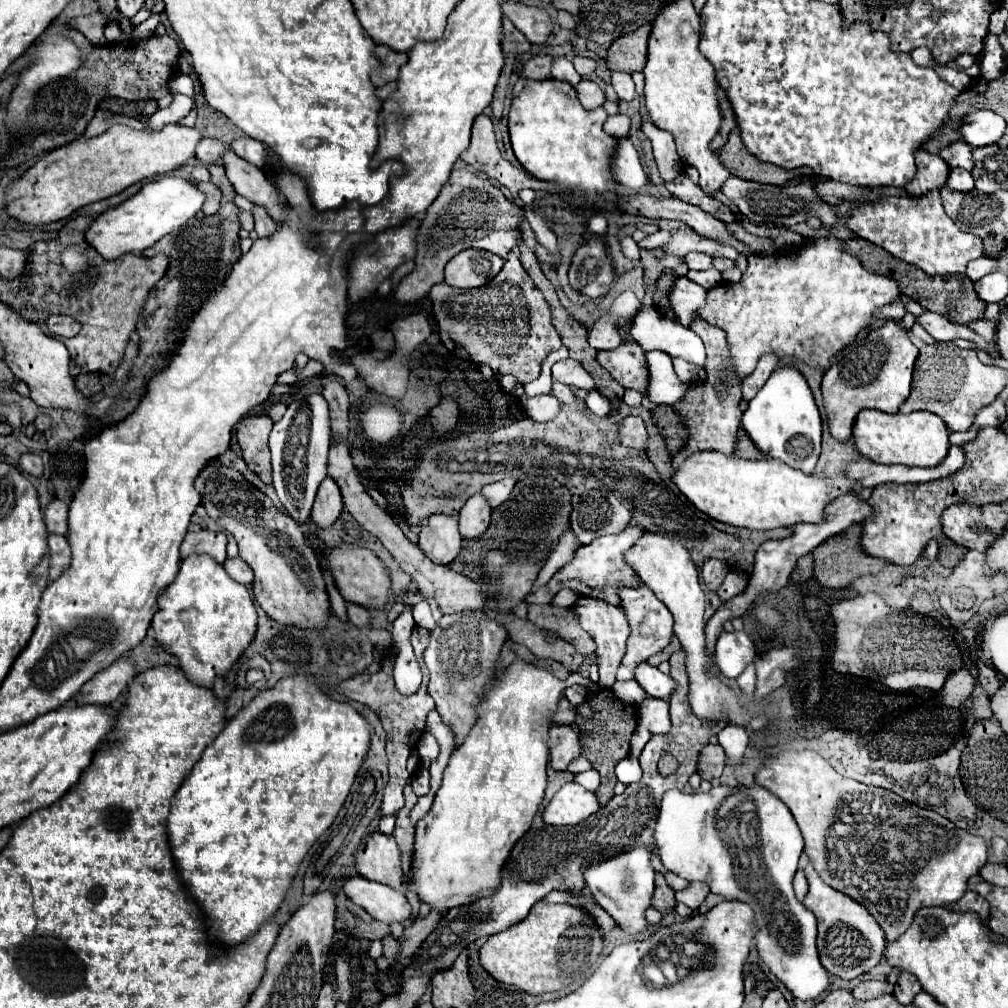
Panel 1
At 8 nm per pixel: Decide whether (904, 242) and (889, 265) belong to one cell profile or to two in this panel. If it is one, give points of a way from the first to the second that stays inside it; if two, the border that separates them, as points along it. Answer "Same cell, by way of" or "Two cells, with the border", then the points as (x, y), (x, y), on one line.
Two cells, with the border (861, 237), (884, 248), (888, 253), (895, 255), (897, 258), (909, 262), (909, 264), (914, 264), (917, 268), (921, 268), (921, 270), (931, 275)

